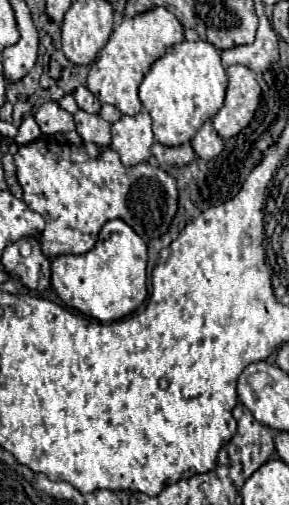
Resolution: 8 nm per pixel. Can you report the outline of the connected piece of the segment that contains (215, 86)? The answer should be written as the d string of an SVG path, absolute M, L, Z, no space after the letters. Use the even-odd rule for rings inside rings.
M183 40L167 48L165 54L153 62L151 70L145 74L139 86L141 104L153 118L155 140L163 146L179 146L189 142L193 134L203 126L203 122L213 118L223 106L225 88L227 74L213 44L203 40Z

